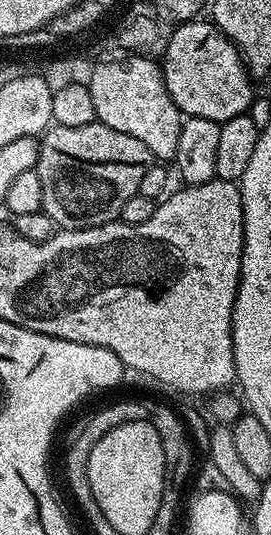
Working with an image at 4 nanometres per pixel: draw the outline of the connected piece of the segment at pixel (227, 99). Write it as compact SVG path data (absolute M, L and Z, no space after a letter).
M183 21L172 30L169 45L161 56L163 80L173 101L179 106L179 110L183 112L184 116L205 117L209 121L217 121L220 124L242 115L248 110L253 100L253 92L251 93L253 80L247 73L247 67L243 64L243 56L219 32L219 28L210 21L199 22Z

